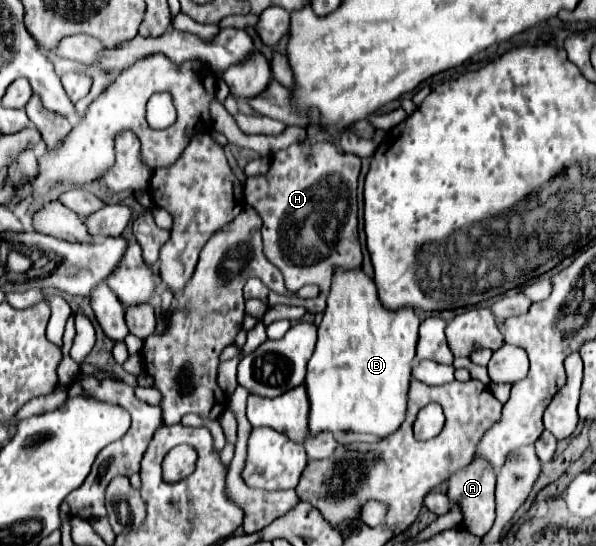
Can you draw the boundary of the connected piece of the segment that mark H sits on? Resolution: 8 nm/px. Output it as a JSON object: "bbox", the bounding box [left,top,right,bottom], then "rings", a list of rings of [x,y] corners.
{"bbox":[243,142,361,314],"rings":[[[317,142],[313,146],[309,144],[293,144],[289,146],[287,150],[281,150],[277,152],[273,158],[271,158],[271,166],[269,166],[269,172],[267,174],[259,174],[259,176],[251,176],[247,178],[245,182],[245,200],[249,206],[253,206],[259,216],[263,218],[263,252],[267,256],[267,260],[277,266],[285,278],[285,286],[291,294],[295,294],[299,288],[303,288],[305,284],[317,284],[319,286],[319,296],[317,298],[311,298],[311,300],[303,300],[303,298],[297,298],[297,296],[279,296],[275,292],[271,292],[269,288],[265,288],[265,284],[259,280],[259,278],[251,278],[245,282],[245,288],[243,288],[243,294],[245,294],[245,300],[251,300],[251,298],[257,298],[261,300],[263,304],[267,306],[275,306],[275,304],[287,304],[287,306],[303,306],[309,314],[319,314],[325,310],[325,298],[327,298],[327,292],[329,292],[329,286],[331,286],[331,276],[333,276],[333,266],[345,266],[347,270],[351,268],[359,268],[361,266],[361,250],[359,250],[359,242],[355,242],[353,238],[357,236],[357,178],[359,178],[359,170],[361,170],[361,160],[355,156],[355,154],[347,154],[343,150],[339,150],[333,142]]]}

